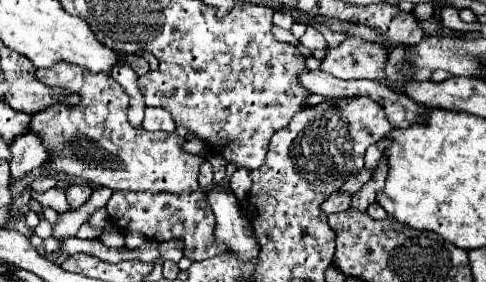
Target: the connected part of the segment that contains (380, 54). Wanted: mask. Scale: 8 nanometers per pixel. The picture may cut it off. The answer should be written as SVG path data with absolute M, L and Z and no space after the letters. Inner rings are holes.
M347 38L337 48L327 50L321 70L341 80L367 78L385 84L383 74L385 60L387 60L387 48L383 48L381 44L369 44L365 40Z

